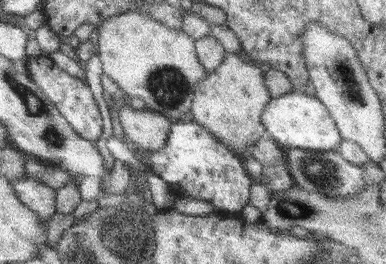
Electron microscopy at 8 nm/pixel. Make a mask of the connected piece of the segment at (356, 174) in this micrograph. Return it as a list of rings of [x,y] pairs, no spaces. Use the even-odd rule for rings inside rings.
[[[284,149],[284,164],[296,187],[320,192],[328,197],[344,199],[362,189],[362,170],[345,162],[334,150]]]

